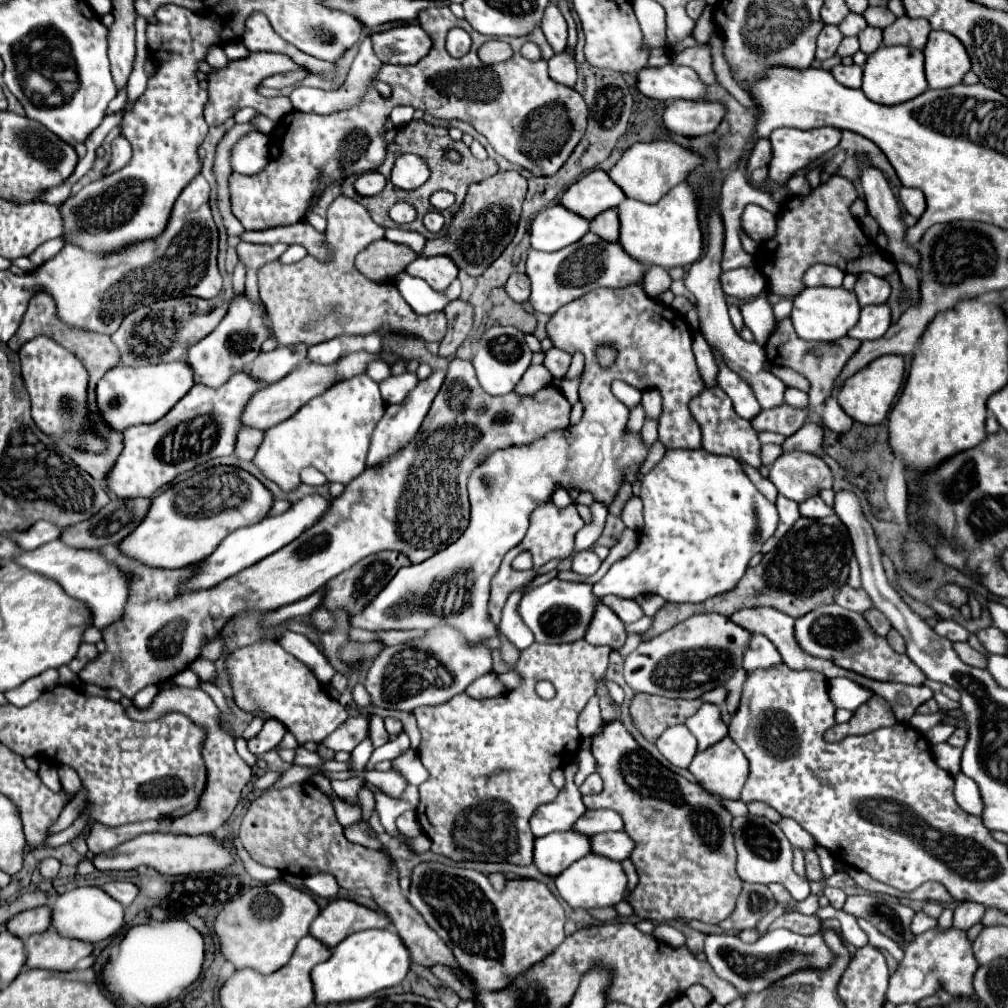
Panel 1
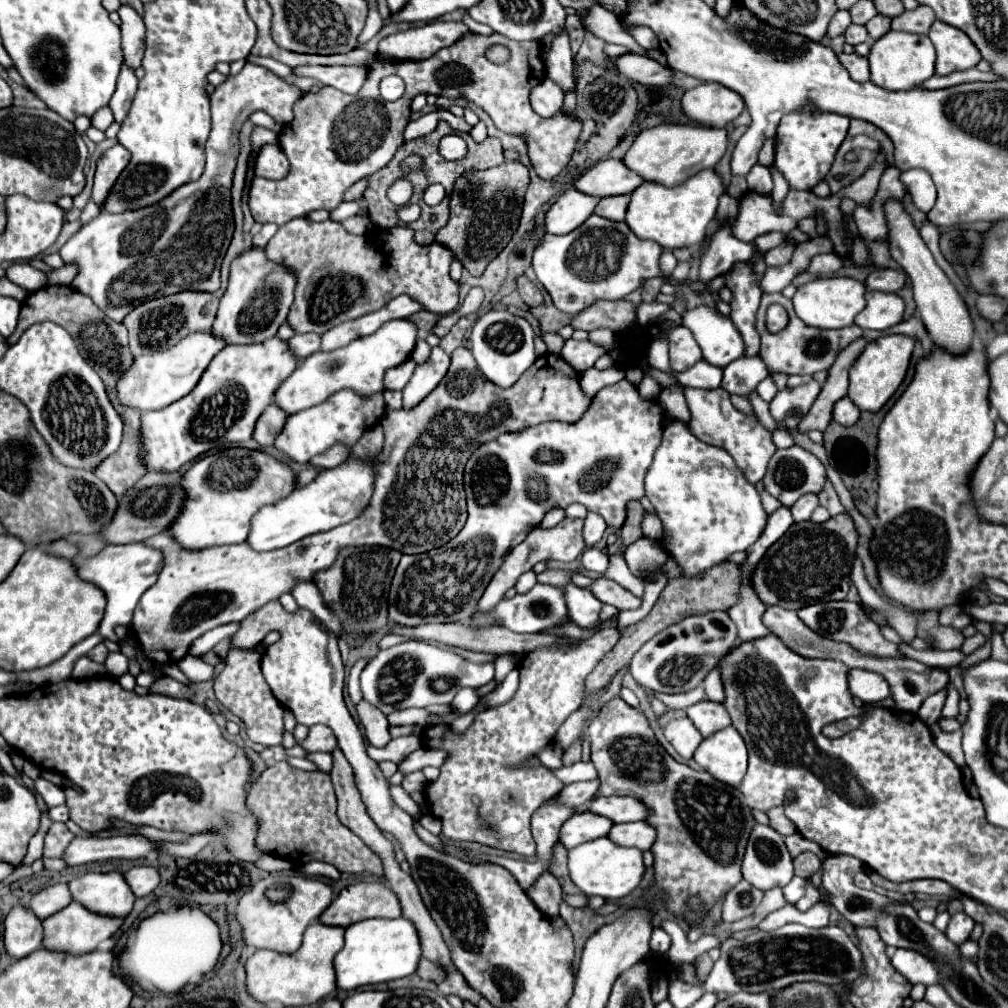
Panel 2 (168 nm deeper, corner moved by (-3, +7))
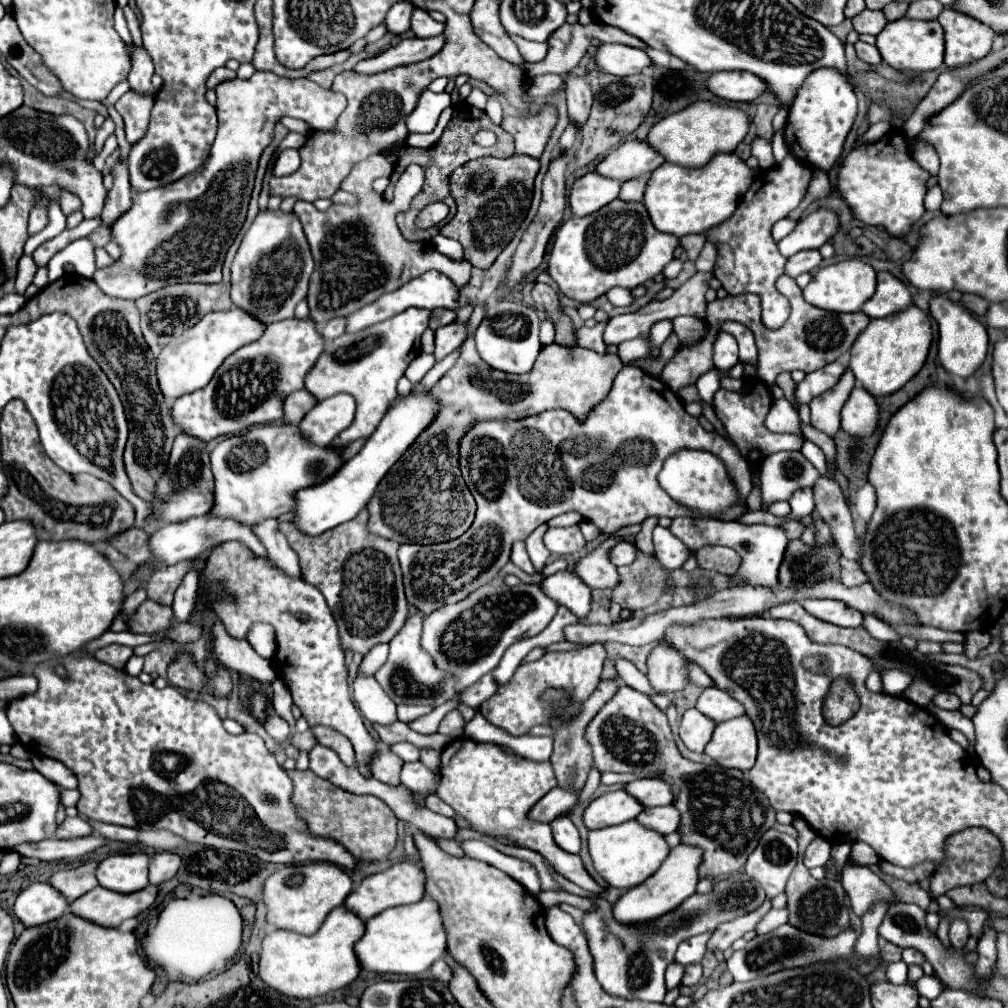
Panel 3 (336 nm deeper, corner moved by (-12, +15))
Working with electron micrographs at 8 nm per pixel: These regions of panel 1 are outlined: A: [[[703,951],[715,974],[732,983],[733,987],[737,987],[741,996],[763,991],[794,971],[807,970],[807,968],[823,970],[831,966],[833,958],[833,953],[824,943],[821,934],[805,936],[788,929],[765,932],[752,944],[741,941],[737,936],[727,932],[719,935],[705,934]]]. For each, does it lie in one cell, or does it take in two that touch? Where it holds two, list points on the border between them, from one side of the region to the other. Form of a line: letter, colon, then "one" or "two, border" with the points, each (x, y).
A: one

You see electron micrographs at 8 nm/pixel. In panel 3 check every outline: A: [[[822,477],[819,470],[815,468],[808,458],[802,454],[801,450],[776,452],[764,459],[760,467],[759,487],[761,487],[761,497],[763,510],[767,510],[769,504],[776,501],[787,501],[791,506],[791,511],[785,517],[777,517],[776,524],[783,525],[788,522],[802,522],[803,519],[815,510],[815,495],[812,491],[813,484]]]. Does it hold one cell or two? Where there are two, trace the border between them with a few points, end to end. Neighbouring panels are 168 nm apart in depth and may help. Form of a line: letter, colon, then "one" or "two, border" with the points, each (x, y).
A: two, border (811, 487), (802, 487), (786, 500)

